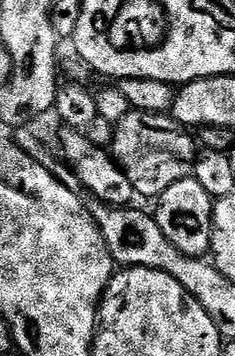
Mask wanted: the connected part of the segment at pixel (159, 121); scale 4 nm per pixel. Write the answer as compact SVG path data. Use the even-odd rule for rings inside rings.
M132 109L124 119L120 119L115 129L113 154L116 163L129 177L136 196L154 200L169 185L177 185L177 181L188 178L195 170L197 146L191 140L192 133L162 111Z

